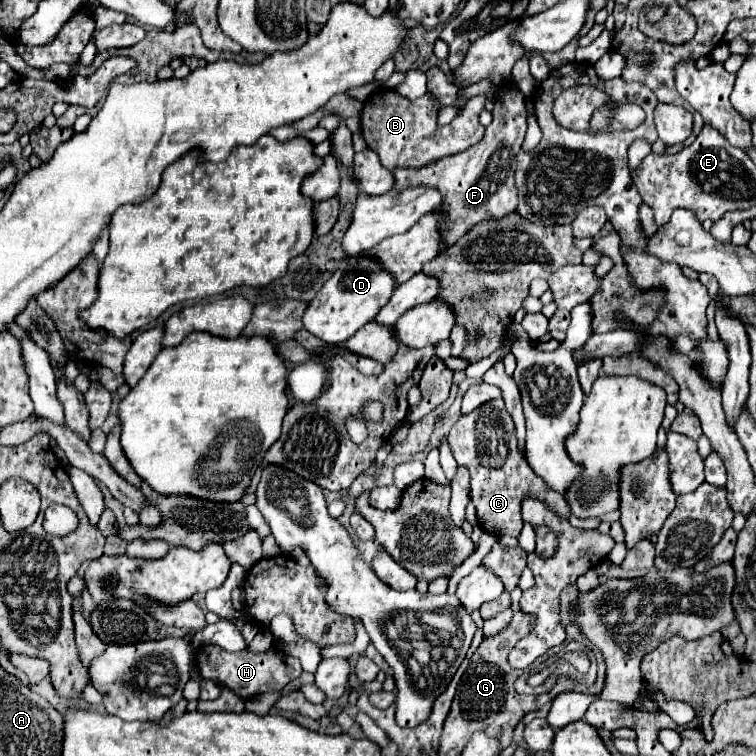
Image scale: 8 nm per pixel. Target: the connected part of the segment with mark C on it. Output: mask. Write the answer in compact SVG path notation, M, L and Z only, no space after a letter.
M501 398L489 400L475 408L471 414L461 416L459 422L451 428L447 440L457 464L467 466L471 472L471 502L477 508L477 522L485 532L497 536L509 534L517 538L523 528L523 496L537 496L539 500L545 500L559 516L569 516L569 506L565 504L563 496L549 488L521 456L513 432L513 420L509 412L505 412Z

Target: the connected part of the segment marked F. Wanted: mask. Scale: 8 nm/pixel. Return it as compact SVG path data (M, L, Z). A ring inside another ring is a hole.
M505 80L495 92L493 122L485 128L483 138L465 152L433 160L421 168L395 168L393 170L393 190L429 186L441 192L439 210L445 220L441 224L441 252L453 246L465 232L483 220L497 220L511 214L517 208L517 190L515 190L515 156L523 144L527 130L527 112L525 98L521 90Z

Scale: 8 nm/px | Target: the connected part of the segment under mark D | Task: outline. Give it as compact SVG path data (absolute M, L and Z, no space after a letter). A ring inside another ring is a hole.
M365 256L345 258L339 270L309 302L303 314L303 328L327 344L345 342L361 326L371 322L373 316L377 316L377 312L381 310L385 300L389 300L393 290L395 290L393 278L385 274L385 270L381 270L373 258L365 258Z

